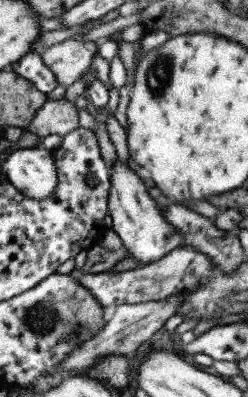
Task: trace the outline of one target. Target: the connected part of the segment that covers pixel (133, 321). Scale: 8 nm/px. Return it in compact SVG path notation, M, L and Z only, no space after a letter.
M185 291L174 296L167 296L166 299L140 304L119 305L111 315L109 321L105 322L100 331L95 336L85 340L78 348L70 351L56 367L56 371L83 371L86 367L96 365L98 359L106 355L124 355L124 353L133 354L140 343L145 342L153 333L159 331L159 328L177 311L183 309L183 300L189 296L189 291Z

